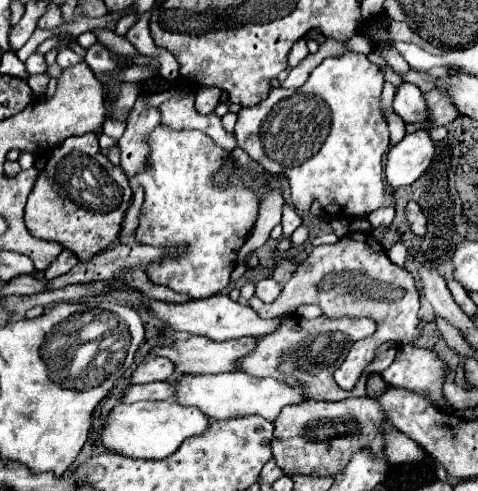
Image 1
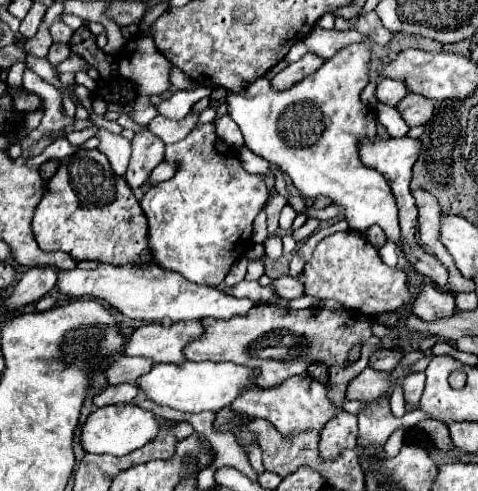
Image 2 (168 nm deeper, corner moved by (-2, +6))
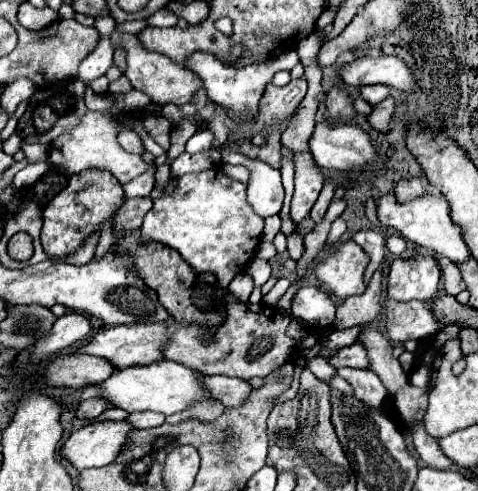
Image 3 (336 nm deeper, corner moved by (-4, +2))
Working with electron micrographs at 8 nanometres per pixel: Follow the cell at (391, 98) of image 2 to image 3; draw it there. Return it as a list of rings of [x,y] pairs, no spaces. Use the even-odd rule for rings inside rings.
[[[374,84],[374,86],[362,86],[362,96],[368,104],[376,106],[380,104],[382,100],[386,100],[390,96],[390,88],[388,86],[382,86],[382,84]]]

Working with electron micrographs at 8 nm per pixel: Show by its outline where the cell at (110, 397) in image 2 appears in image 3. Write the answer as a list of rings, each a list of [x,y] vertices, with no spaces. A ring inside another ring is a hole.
[[[88,398],[88,400],[80,402],[80,406],[76,410],[76,416],[86,418],[86,420],[94,420],[108,408],[110,408],[110,404],[104,398]]]

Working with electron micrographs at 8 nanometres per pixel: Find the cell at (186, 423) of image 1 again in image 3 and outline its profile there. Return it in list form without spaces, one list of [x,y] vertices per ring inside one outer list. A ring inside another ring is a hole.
[[[98,420],[70,434],[62,446],[62,456],[78,470],[106,466],[124,450],[134,426],[126,420]]]

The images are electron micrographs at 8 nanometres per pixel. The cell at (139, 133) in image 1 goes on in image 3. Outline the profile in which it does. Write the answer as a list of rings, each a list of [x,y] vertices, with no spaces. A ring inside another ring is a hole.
[[[150,164],[148,170],[144,174],[140,174],[138,178],[130,180],[128,184],[124,184],[124,194],[126,198],[136,198],[136,196],[148,196],[154,188],[154,174],[156,174],[156,164]]]

